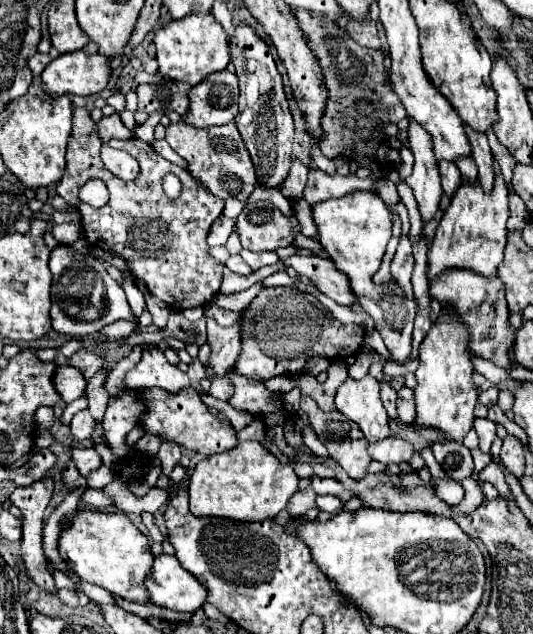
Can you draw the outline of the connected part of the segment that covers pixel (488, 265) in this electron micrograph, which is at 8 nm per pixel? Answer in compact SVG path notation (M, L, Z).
M495 162L495 186L491 194L485 194L479 182L461 182L459 190L455 192L451 200L451 206L445 210L443 220L439 222L437 234L427 252L427 280L429 282L441 276L441 272L449 268L471 270L485 278L493 278L497 274L497 268L503 260L505 242L507 242L507 236L505 236L507 234L505 224L509 218L507 194L509 190L503 182L497 162Z

